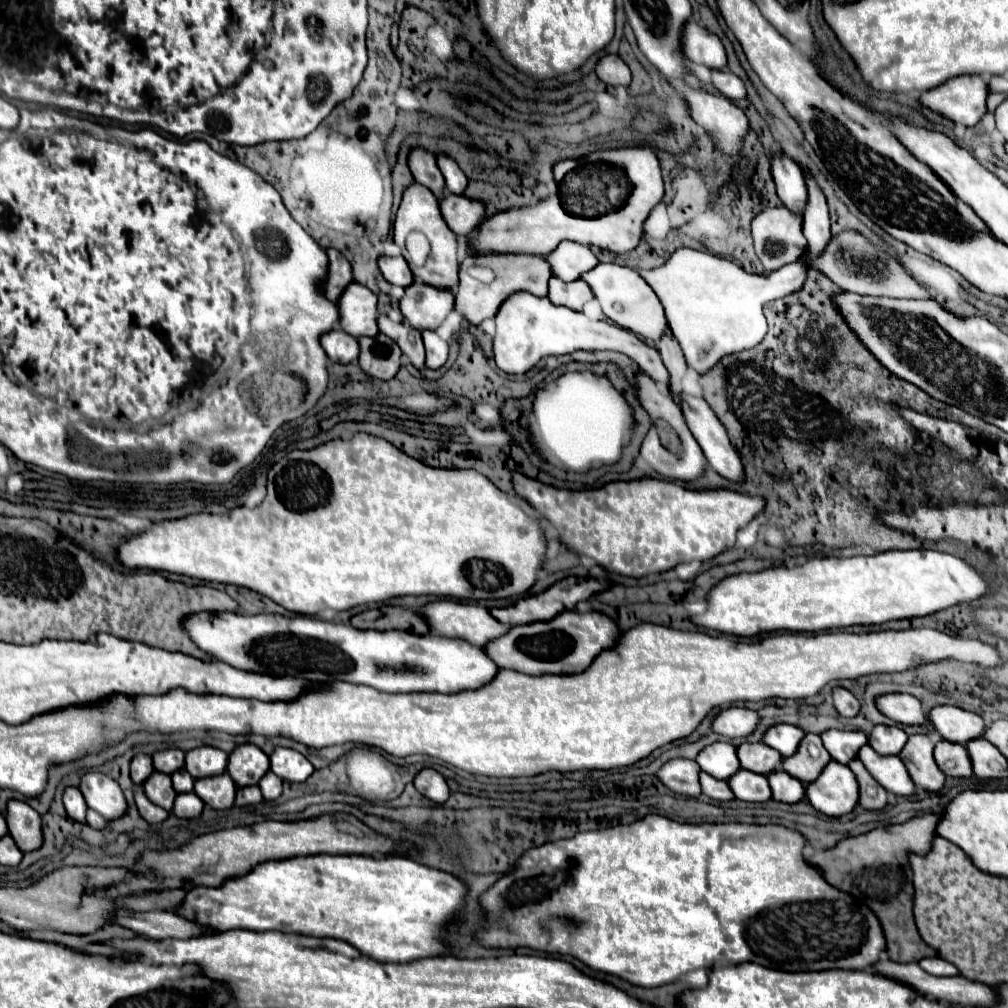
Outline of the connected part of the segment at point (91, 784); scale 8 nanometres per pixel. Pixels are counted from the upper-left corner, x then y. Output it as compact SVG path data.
M86 772L80 784L88 808L96 810L106 820L120 820L128 814L128 804L116 780L100 772Z

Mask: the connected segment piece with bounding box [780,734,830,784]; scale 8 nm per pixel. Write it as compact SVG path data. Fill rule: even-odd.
M806 734L802 738L802 744L798 746L798 752L794 752L794 756L788 756L782 760L780 768L786 770L790 776L798 778L802 784L808 784L812 780L818 778L818 774L824 770L824 766L830 762L830 754L826 752L826 748L822 746L822 740L818 734ZM808 744L816 744L820 748L820 756L812 758L806 750Z

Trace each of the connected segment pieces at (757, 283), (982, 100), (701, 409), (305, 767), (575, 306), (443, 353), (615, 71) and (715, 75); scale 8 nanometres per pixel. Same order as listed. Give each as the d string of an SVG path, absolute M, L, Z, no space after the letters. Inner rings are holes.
M808 174L804 178L808 186L808 206L804 212L802 228L808 246L802 258L796 260L794 264L782 266L770 276L760 276L760 274L750 274L740 264L720 258L716 254L694 248L678 248L666 260L664 266L640 272L642 278L654 288L654 292L660 298L672 334L684 352L686 364L698 374L706 374L726 354L750 350L756 344L760 344L768 332L762 306L770 300L798 292L806 282L808 270L812 268L810 262L818 258L828 246L832 236L830 236L826 198Z
M956 76L934 90L922 92L918 102L954 124L974 126L986 112L986 96L988 90L982 76Z
M682 394L682 410L684 410L684 418L686 424L690 428L690 432L694 434L694 438L698 440L708 464L724 478L732 480L732 482L744 482L746 474L744 474L744 466L742 460L738 456L738 452L734 450L734 446L730 444L728 432L726 428L722 428L722 422L718 420L718 416L714 416L714 410L710 408L710 404L706 404L704 398L700 396L690 396L690 394Z
M276 748L270 754L270 770L282 780L304 782L314 772L314 766L296 750Z
M550 278L548 284L548 300L558 306L566 306L570 310L582 310L584 302L592 300L592 290L584 280L564 282L558 278Z
M424 330L422 338L424 338L424 346L426 346L426 368L436 370L436 368L444 366L444 362L448 358L448 342L430 330Z
M618 54L602 56L596 64L596 74L606 84L614 84L614 86L616 84L622 84L622 86L630 84L630 70Z
M710 70L712 72L712 84L716 86L716 90L720 90L722 94L732 94L728 96L730 100L738 100L746 96L746 88L742 84L742 80L732 74L730 70Z

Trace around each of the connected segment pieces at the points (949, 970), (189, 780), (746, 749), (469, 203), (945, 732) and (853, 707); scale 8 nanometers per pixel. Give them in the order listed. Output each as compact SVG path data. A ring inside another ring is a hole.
M926 958L920 962L920 966L932 974L932 976L956 976L958 974L958 968L954 964L950 964L948 960L942 960L942 958Z
M178 770L172 774L172 784L174 784L176 792L192 792L194 778L186 770Z
M744 742L742 746L738 746L738 760L740 766L750 772L770 774L776 770L776 764L782 760L782 756L776 750L768 748L766 744Z
M450 194L440 200L440 212L448 228L458 236L468 236L484 218L484 204L466 196Z
M934 706L928 714L928 720L940 738L950 742L966 744L984 734L984 720L978 714L966 712L958 706Z
M838 686L838 688L832 690L832 696L834 696L834 706L836 706L836 710L838 710L842 716L850 718L850 716L856 716L856 714L858 714L860 702L856 700L856 696L854 696L850 690Z

